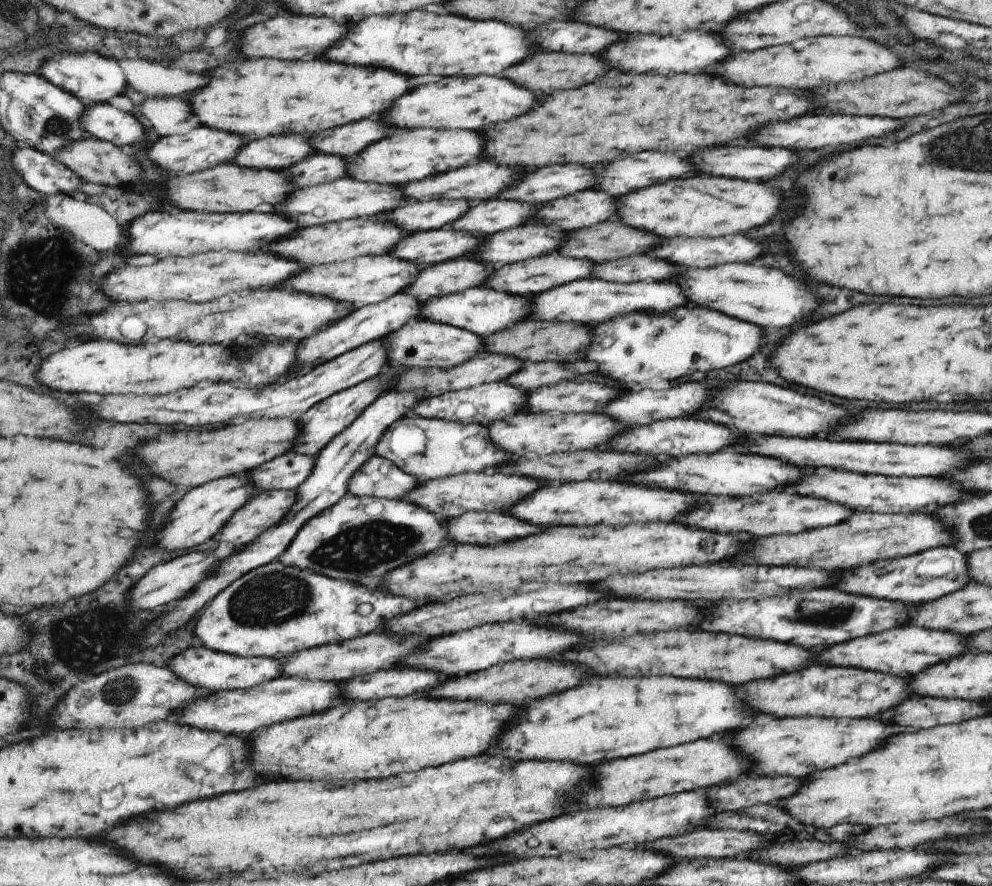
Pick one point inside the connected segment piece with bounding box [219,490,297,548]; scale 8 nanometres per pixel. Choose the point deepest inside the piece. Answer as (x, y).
(266, 508)

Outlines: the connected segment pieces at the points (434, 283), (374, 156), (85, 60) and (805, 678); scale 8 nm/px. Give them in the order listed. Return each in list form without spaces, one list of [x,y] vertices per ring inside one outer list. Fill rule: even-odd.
[[[463,257],[463,258],[459,258],[459,259],[453,259],[453,260],[445,260],[445,262],[437,262],[437,263],[435,263],[435,266],[431,266],[431,268],[427,268],[427,266],[419,267],[419,268],[425,268],[425,270],[421,270],[421,272],[419,272],[419,274],[417,274],[417,278],[415,278],[415,280],[413,280],[413,282],[411,282],[411,284],[409,284],[409,288],[403,288],[403,290],[401,290],[401,292],[405,292],[405,294],[407,294],[407,292],[409,292],[409,294],[411,294],[411,296],[413,296],[413,298],[415,298],[415,296],[417,296],[417,300],[421,300],[421,301],[429,300],[429,298],[435,298],[435,296],[443,296],[445,294],[455,294],[455,292],[461,292],[461,290],[465,290],[465,288],[479,287],[479,284],[483,284],[483,282],[485,282],[485,280],[487,280],[487,278],[491,278],[491,274],[493,274],[493,270],[491,270],[491,268],[487,268],[487,266],[485,266],[485,264],[481,264],[481,262],[479,262],[479,260],[471,260],[471,258],[469,258],[469,257]]]
[[[389,128],[384,138],[367,146],[358,156],[344,158],[346,177],[375,184],[409,184],[472,164],[481,156],[483,142],[483,136],[471,130]]]
[[[57,54],[41,66],[41,77],[56,88],[71,94],[84,106],[109,103],[111,98],[123,94],[125,78],[115,59],[97,54]]]
[[[815,664],[799,672],[781,674],[779,678],[769,678],[765,682],[753,682],[741,686],[741,690],[745,690],[745,698],[749,698],[749,706],[777,718],[787,718],[787,716],[873,718],[885,710],[895,708],[911,694],[907,680],[901,676],[879,674],[879,672],[857,670],[857,668],[815,666]]]

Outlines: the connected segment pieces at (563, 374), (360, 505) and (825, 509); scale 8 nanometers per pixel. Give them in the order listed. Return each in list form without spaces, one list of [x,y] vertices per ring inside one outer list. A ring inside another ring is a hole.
[[[553,361],[539,362],[522,362],[521,368],[517,372],[513,372],[511,376],[505,376],[505,380],[509,386],[521,388],[525,392],[535,390],[541,386],[551,386],[555,382],[561,380],[573,381],[575,378],[573,372],[567,370],[567,366],[563,363]]]
[[[346,492],[333,506],[304,522],[278,560],[283,566],[375,587],[381,576],[395,566],[449,543],[444,519],[421,506],[401,499],[356,497]]]
[[[767,492],[757,494],[757,498],[721,498],[721,496],[703,496],[701,506],[697,510],[685,514],[679,522],[687,526],[697,526],[703,530],[717,532],[747,532],[753,536],[771,536],[771,534],[797,534],[813,528],[825,528],[837,522],[843,522],[851,516],[851,510],[839,504],[831,504],[827,500],[815,500],[809,496],[793,496],[787,492]]]

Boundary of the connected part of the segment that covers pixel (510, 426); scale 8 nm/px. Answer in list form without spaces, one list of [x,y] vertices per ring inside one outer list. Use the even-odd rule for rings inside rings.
[[[521,412],[513,418],[489,422],[487,432],[493,440],[493,444],[501,446],[501,450],[509,450],[513,458],[523,456],[525,452],[533,452],[537,456],[547,456],[551,452],[567,452],[567,450],[593,450],[597,446],[603,446],[611,438],[615,438],[619,432],[623,432],[627,426],[619,424],[617,420],[605,416],[605,414],[529,414]]]

